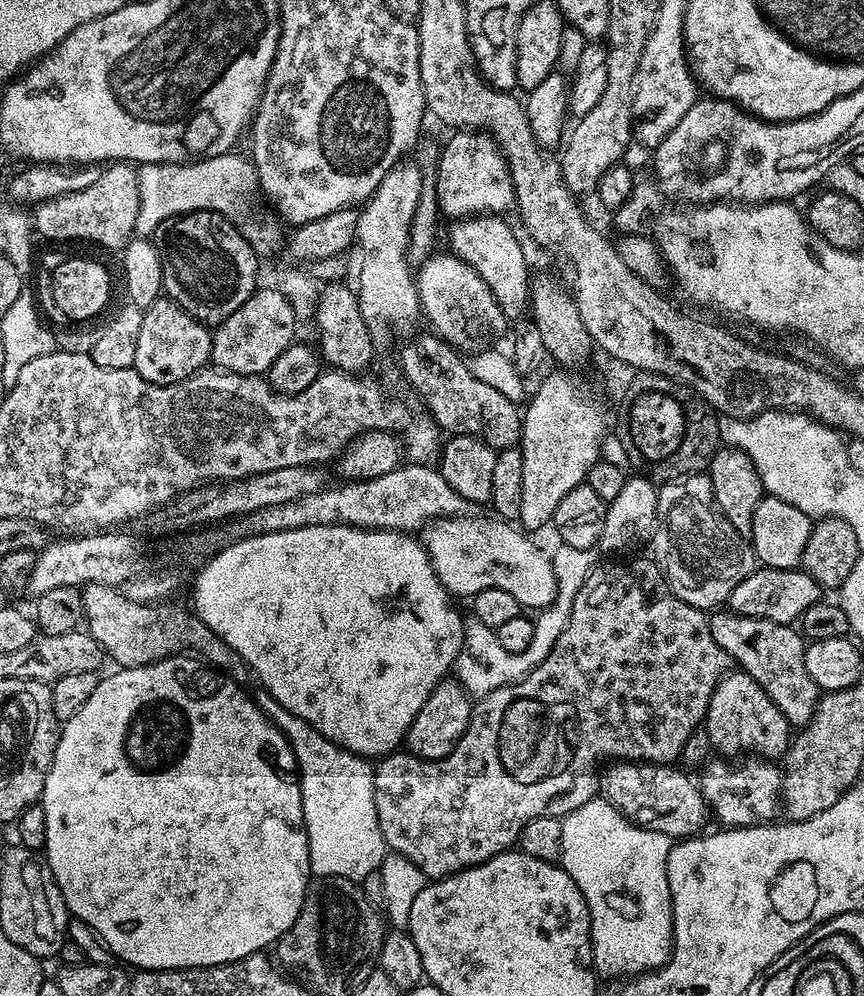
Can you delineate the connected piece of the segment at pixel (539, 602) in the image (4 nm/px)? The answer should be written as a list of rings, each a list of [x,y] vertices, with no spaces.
[[[445,516],[423,529],[424,549],[442,586],[456,598],[471,598],[491,588],[506,590],[518,598],[524,610],[543,610],[556,603],[556,579],[551,555],[543,552],[532,541],[535,539],[521,531],[515,523],[499,518],[476,519],[472,516]]]

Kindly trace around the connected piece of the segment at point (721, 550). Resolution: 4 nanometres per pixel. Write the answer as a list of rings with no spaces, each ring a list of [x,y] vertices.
[[[707,475],[685,476],[675,482],[665,483],[659,489],[657,514],[658,523],[650,539],[653,552],[651,555],[663,572],[668,588],[678,598],[682,598],[682,602],[701,610],[719,609],[727,601],[734,586],[738,586],[738,582],[742,582],[751,572],[756,571],[758,561],[755,550],[752,549],[751,543],[720,515],[712,493],[712,482]]]

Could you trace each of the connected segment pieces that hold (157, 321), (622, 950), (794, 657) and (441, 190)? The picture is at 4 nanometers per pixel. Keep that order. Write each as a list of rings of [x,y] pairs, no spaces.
[[[161,298],[144,312],[132,367],[151,384],[176,384],[201,371],[209,363],[211,354],[212,332],[174,301]]]
[[[597,798],[562,819],[559,867],[578,886],[592,923],[592,967],[601,977],[631,978],[664,967],[672,956],[672,895],[666,874],[673,837],[631,824],[609,800]]]
[[[731,610],[713,611],[708,625],[710,634],[714,634],[714,642],[718,642],[718,646],[726,650],[726,654],[744,673],[762,686],[762,690],[766,690],[774,706],[778,706],[778,710],[788,719],[789,725],[805,726],[811,722],[822,692],[814,678],[806,674],[806,641],[793,625],[740,616]]]
[[[480,130],[453,132],[456,133],[444,144],[444,153],[434,177],[439,211],[452,216],[453,221],[513,211],[516,208],[516,187],[512,184],[512,175],[500,145]]]

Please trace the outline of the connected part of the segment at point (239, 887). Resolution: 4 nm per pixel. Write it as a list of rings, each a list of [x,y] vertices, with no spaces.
[[[174,656],[170,660],[160,660],[157,664],[147,664],[137,668],[120,668],[116,670],[113,676],[104,676],[100,685],[90,694],[86,706],[74,714],[74,718],[63,721],[60,729],[60,741],[54,750],[54,762],[46,774],[46,786],[42,803],[46,810],[46,859],[48,869],[52,872],[52,877],[56,880],[58,890],[64,899],[64,905],[67,906],[69,913],[75,919],[86,922],[104,941],[113,957],[117,961],[125,960],[128,964],[133,964],[136,970],[163,970],[165,968],[213,968],[215,964],[233,964],[236,960],[245,960],[248,956],[254,956],[271,949],[280,937],[287,934],[290,926],[298,918],[298,914],[304,905],[304,895],[308,892],[310,883],[310,873],[312,867],[308,861],[308,835],[304,829],[304,811],[302,810],[302,790],[300,789],[299,779],[294,778],[298,765],[296,755],[290,746],[287,738],[280,733],[277,724],[268,719],[268,715],[256,705],[255,699],[251,695],[244,696],[240,689],[241,685],[233,680],[231,676],[199,661],[193,660],[187,656]]]

